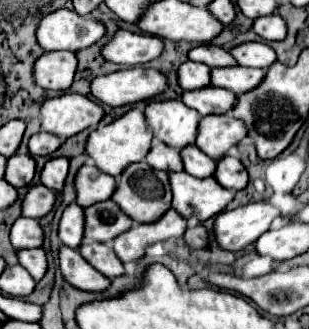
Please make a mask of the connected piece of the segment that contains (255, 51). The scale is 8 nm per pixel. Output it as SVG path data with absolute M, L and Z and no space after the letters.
M243 42L231 48L229 54L237 60L239 66L253 66L253 68L267 68L275 60L273 48L263 42Z

